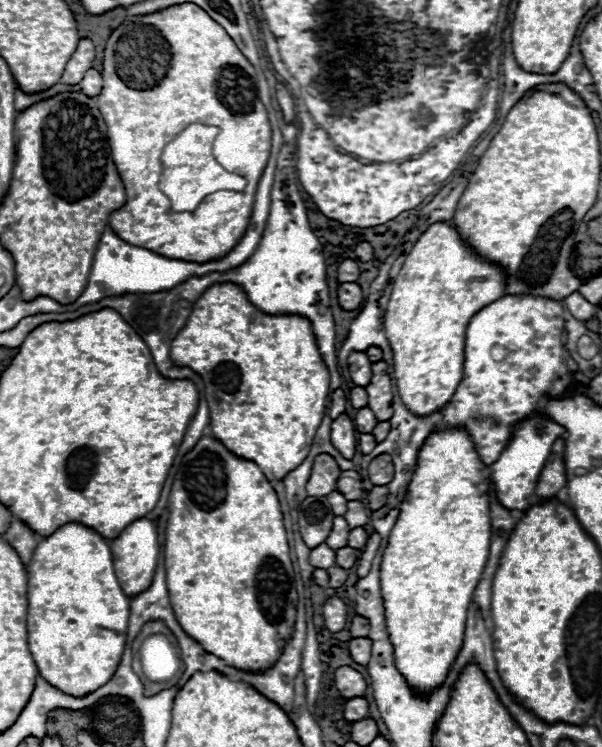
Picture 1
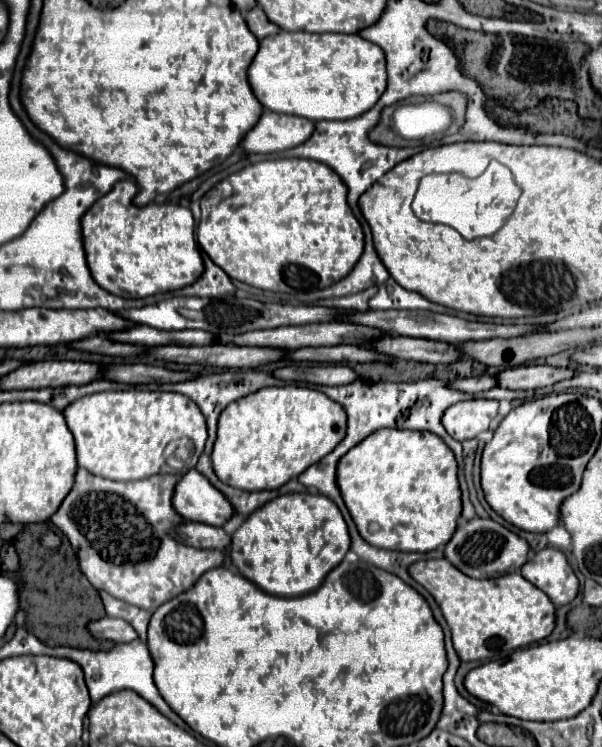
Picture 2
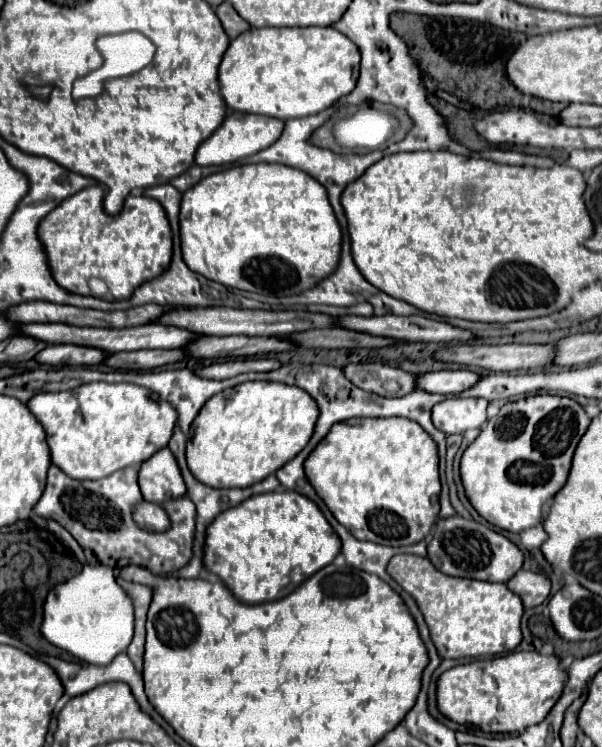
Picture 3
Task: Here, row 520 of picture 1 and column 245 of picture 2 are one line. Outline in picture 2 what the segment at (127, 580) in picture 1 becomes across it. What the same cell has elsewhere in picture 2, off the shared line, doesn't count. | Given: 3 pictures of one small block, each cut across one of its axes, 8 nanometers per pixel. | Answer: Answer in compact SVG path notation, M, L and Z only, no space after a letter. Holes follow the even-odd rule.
M264 110L256 126L240 140L240 148L256 154L274 154L306 142L312 130L314 122L308 118Z

